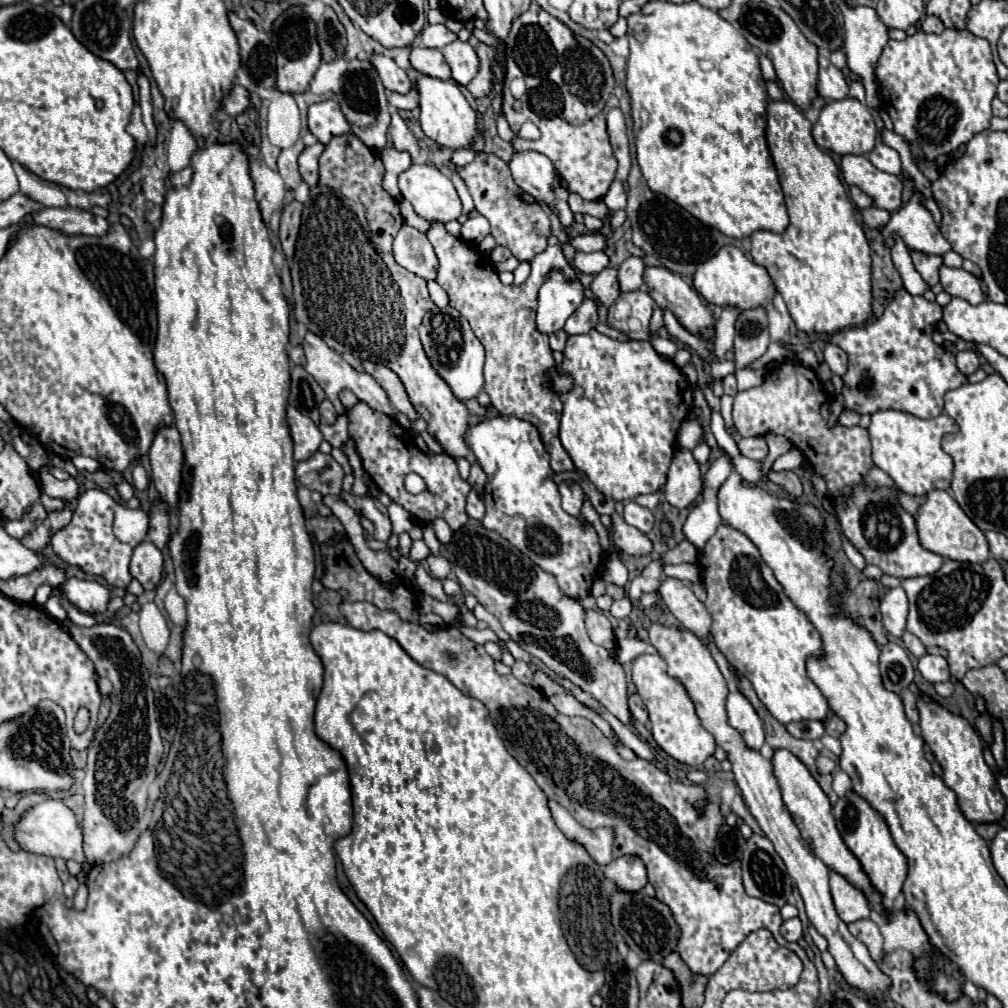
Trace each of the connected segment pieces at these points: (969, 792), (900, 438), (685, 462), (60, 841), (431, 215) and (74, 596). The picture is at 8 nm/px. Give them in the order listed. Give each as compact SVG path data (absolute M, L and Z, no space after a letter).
M919 693L917 697L917 709L921 717L921 735L943 767L943 781L957 795L957 803L963 815L971 823L993 823L1001 819L1005 813L1005 797L999 791L993 771L983 759L983 743L973 725L965 717L947 711L941 703L925 701L923 693Z
M877 411L871 415L869 425L873 463L907 495L923 497L933 489L947 491L953 479L953 459L941 449L941 439L945 433L957 431L959 425L947 413L933 419L919 419L903 411Z
M677 447L667 471L667 483L663 491L665 499L677 509L685 509L699 497L701 483L703 481L699 473L699 463L693 459L689 449Z
M47 799L35 805L15 827L15 839L19 845L31 853L85 861L83 857L83 829L75 817L75 813L61 799Z
M413 163L405 173L401 173L399 177L399 189L401 189L401 195L403 199L407 199L415 213L427 221L435 221L435 223L449 223L449 221L455 221L461 217L463 213L463 207L461 207L461 199L451 183L449 177L445 177L435 165L427 165L427 163Z
M69 579L63 583L63 593L67 595L67 599L79 607L85 613L105 613L107 611L107 603L111 599L111 591L97 583L97 581L85 581L85 579Z

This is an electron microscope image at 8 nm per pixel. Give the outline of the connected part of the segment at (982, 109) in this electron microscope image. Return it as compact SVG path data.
M945 29L941 35L935 33L915 33L905 41L893 41L883 49L877 63L877 81L881 93L881 105L893 121L893 131L901 135L911 149L913 161L935 161L939 155L955 151L959 145L967 143L975 133L989 127L991 121L991 101L997 91L997 69L991 59L989 41L975 37L973 33Z

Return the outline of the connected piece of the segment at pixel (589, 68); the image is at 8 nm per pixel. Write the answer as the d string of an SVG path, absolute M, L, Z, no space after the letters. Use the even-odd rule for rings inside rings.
M531 3L531 7L521 13L519 17L513 19L511 31L505 41L505 85L503 85L503 113L511 125L511 131L517 135L521 125L525 121L533 121L541 129L541 137L537 141L523 141L521 137L513 139L513 149L515 151L527 151L535 149L543 155L547 155L553 163L555 169L567 179L569 189L579 193L583 199L597 201L605 197L617 169L617 159L611 151L611 144L607 134L605 117L611 107L617 107L619 101L613 95L615 91L615 79L613 79L613 69L603 55L603 51L593 45L589 39L575 35L565 23L543 11L537 3ZM515 77L523 77L527 83L527 93L523 95L523 111L515 113L513 111L513 97L509 91L509 83Z

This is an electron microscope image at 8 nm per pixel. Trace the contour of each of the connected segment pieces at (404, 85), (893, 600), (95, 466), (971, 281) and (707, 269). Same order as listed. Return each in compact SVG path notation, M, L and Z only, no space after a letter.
M371 55L371 63L377 67L379 77L381 77L385 89L401 93L401 95L405 95L405 93L411 91L411 81L409 81L405 69L397 67L397 63L391 57Z
M903 587L889 589L889 593L881 599L881 615L883 615L885 629L891 635L901 637L907 621L907 595Z
M77 455L73 457L73 465L77 467L77 471L89 471L89 473L95 473L99 469L105 469L99 461L91 459L91 457L83 457L83 455Z
M943 265L941 267L941 285L943 285L943 291L947 291L951 297L961 297L969 301L971 305L979 305L985 301L981 283L965 269L951 269Z
M735 245L721 247L713 257L707 257L701 265L697 265L697 271L693 275L693 287L705 297L707 303L715 303L719 307L733 305L737 309L747 309L747 305L767 307L775 291L769 273L755 261L749 261Z

